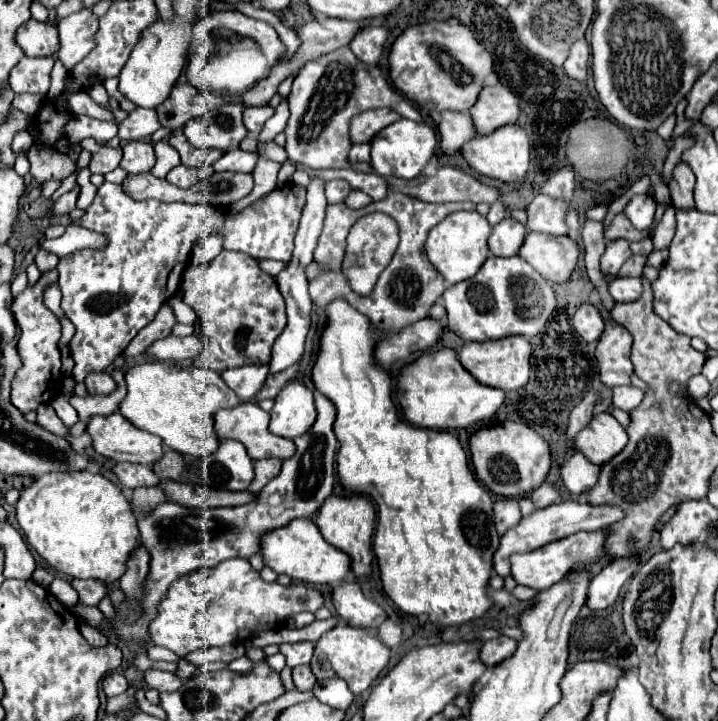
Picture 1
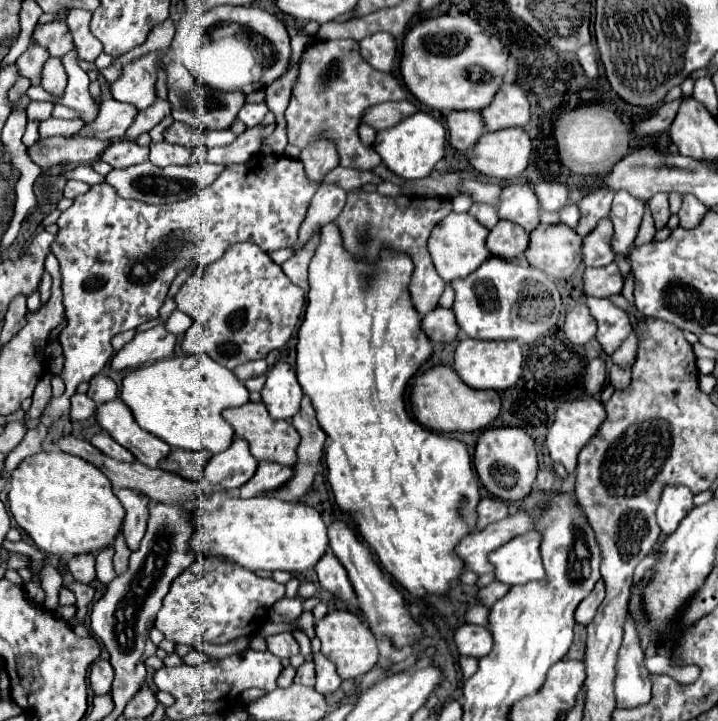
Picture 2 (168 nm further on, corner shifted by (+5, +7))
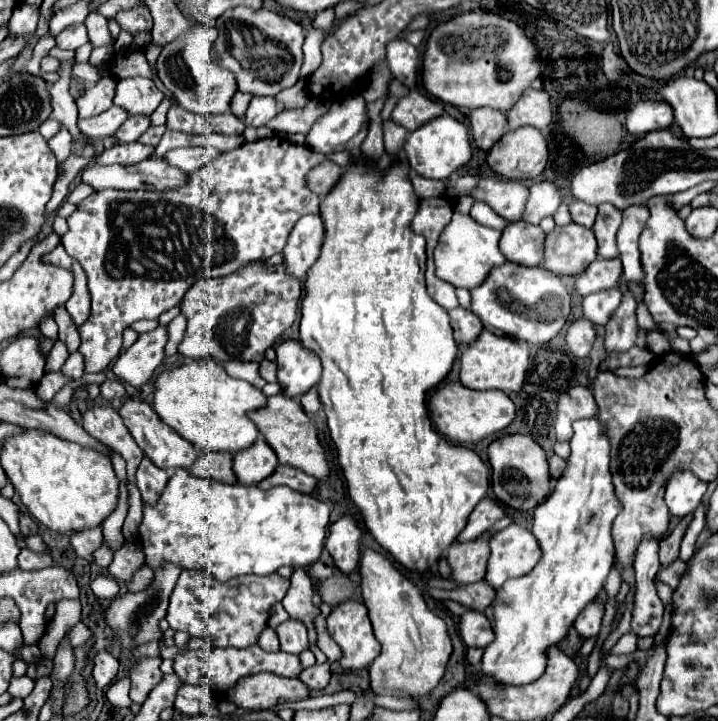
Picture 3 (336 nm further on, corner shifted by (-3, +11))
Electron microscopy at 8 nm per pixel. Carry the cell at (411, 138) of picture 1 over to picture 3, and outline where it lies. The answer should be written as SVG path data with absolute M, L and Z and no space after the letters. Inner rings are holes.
M441 115L433 121L429 121L427 125L419 127L417 131L413 131L405 143L405 159L409 161L411 169L417 171L417 175L425 177L425 179L437 179L437 181L445 181L449 179L449 175L453 171L457 171L459 167L467 165L471 161L473 149L471 149L471 139L469 139L469 131L467 127L449 117L449 115Z

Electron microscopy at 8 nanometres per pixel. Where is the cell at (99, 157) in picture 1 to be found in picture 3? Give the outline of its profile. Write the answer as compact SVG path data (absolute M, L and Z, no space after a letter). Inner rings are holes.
M103 77L99 83L89 85L87 95L77 101L79 117L91 117L109 109L113 105L113 91L115 81L111 81L111 77Z

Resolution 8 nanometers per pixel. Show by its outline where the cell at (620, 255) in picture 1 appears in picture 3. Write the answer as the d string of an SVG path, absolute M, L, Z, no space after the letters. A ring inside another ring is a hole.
M599 205L599 215L595 219L593 233L595 233L597 243L599 243L597 255L601 259L619 257L619 251L615 245L615 235L621 227L621 217L623 217L623 213L619 209L615 209L613 205Z

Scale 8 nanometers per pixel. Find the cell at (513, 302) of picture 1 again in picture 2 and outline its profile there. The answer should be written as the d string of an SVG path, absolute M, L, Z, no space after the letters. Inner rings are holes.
M491 255L471 277L451 281L451 287L455 291L453 301L453 313L457 319L457 325L461 331L465 331L473 339L485 339L485 341L497 341L497 339L515 339L519 343L529 343L547 333L559 319L561 313L561 295L555 287L555 283L541 271L527 263L527 259L513 257L503 259Z

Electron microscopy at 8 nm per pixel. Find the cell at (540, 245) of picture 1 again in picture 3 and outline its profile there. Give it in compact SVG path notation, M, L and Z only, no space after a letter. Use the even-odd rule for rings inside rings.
M575 223L555 227L545 239L543 267L555 275L579 275L597 259L597 241L591 229Z

